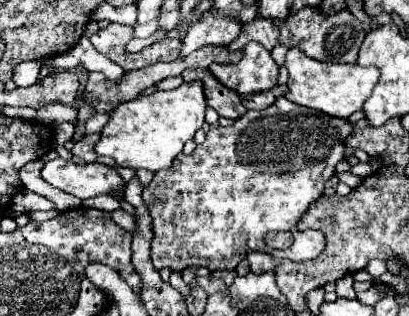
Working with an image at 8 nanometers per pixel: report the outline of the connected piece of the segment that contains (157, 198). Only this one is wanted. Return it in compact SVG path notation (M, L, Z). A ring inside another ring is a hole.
M279 97L279 101L275 101L275 105L271 105L271 109L263 109L261 113L251 113L247 111L243 117L239 117L231 127L211 127L209 133L207 133L207 139L197 145L197 149L191 153L191 155L185 155L185 153L179 153L179 157L175 157L171 169L165 169L165 171L159 171L155 173L153 181L149 187L143 189L143 201L147 203L147 209L153 217L153 231L155 231L155 237L151 241L151 261L155 265L157 271L161 269L171 269L171 271L183 271L183 269L189 269L189 267L207 267L209 271L221 271L221 269L229 269L233 271L237 267L239 261L243 261L247 257L249 251L263 251L263 253L269 253L273 257L279 257L279 259L291 259L291 261L309 261L309 259L315 259L317 255L323 253L325 249L326 239L324 234L319 230L307 229L299 231L300 235L295 235L295 243L289 247L289 249L271 249L265 245L263 237L271 231L291 231L295 233L297 231L297 221L299 217L309 209L309 205L313 201L317 201L317 197L323 193L323 185L329 181L329 177L335 173L335 165L339 161L345 159L345 139L347 135L353 131L353 125L347 121L347 119L337 119L337 117L327 117L319 111L313 111L313 109L307 109L307 107L301 107L301 105L295 105L291 101L287 101L285 97Z

